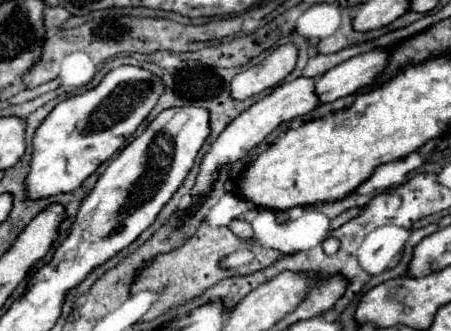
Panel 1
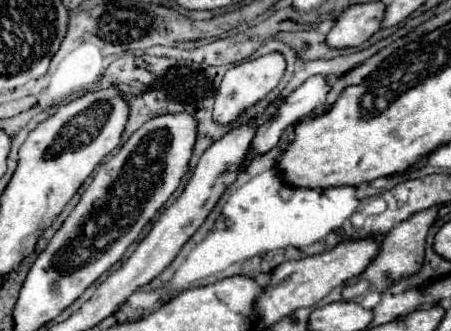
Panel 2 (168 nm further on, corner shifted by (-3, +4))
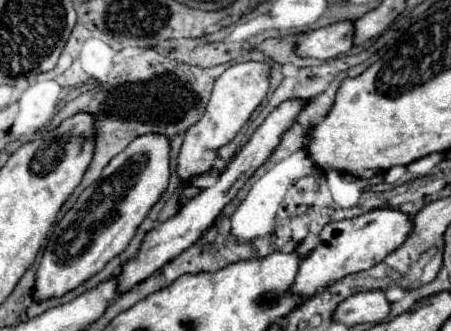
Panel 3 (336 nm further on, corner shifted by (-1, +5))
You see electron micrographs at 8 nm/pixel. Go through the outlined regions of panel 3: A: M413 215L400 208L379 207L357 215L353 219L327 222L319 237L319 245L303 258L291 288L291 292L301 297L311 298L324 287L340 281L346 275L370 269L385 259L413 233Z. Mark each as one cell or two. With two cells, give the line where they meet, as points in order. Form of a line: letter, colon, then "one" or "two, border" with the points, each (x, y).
A: one

